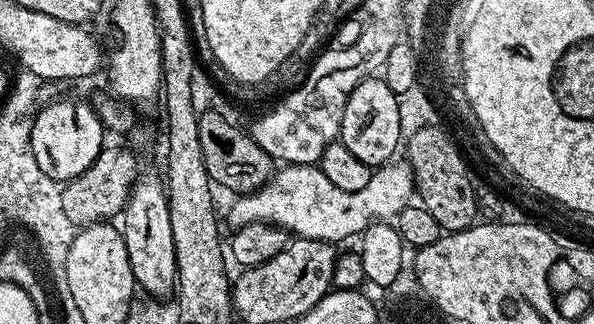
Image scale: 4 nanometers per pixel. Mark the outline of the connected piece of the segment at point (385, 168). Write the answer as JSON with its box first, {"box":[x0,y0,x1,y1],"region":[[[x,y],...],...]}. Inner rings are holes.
{"box":[227,163,415,243],"region":[[[388,163],[376,168],[369,183],[357,192],[335,187],[314,165],[286,164],[272,174],[259,189],[238,196],[229,209],[227,221],[233,229],[263,221],[277,225],[298,237],[340,243],[351,235],[360,236],[376,221],[391,221],[412,202],[415,195],[414,170],[408,165]]]}

